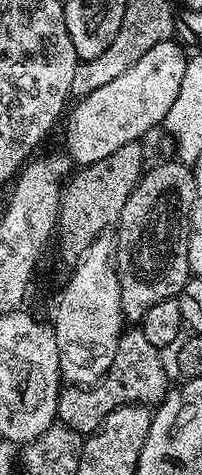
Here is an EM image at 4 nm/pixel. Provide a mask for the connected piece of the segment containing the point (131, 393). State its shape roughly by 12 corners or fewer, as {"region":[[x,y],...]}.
{"region":[[141,328],[123,332],[97,385],[67,384],[57,420],[89,435],[116,406],[157,407],[171,388]]}

